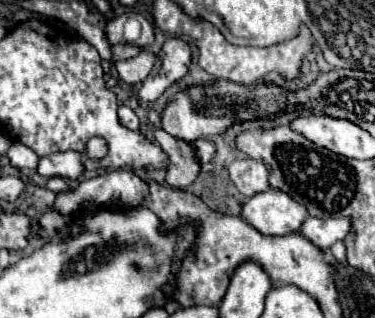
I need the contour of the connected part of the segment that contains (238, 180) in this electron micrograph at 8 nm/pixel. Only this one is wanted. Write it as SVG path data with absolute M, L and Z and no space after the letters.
M233 160L229 166L229 174L233 184L243 196L253 196L259 192L267 192L269 186L269 168L259 160Z

